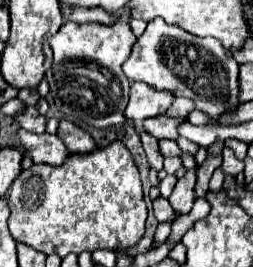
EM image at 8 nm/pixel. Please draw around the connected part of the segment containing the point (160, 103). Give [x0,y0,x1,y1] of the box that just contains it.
[124,82,174,122]

